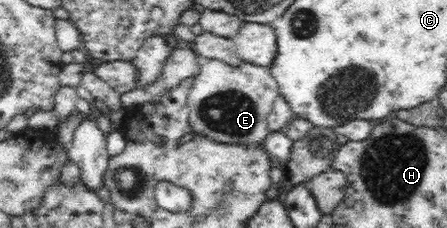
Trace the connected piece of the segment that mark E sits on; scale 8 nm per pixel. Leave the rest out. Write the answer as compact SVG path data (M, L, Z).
M200 58L199 72L187 95L192 130L216 143L263 145L268 136L268 115L279 95L279 85L269 67L248 62L231 66L226 62Z

